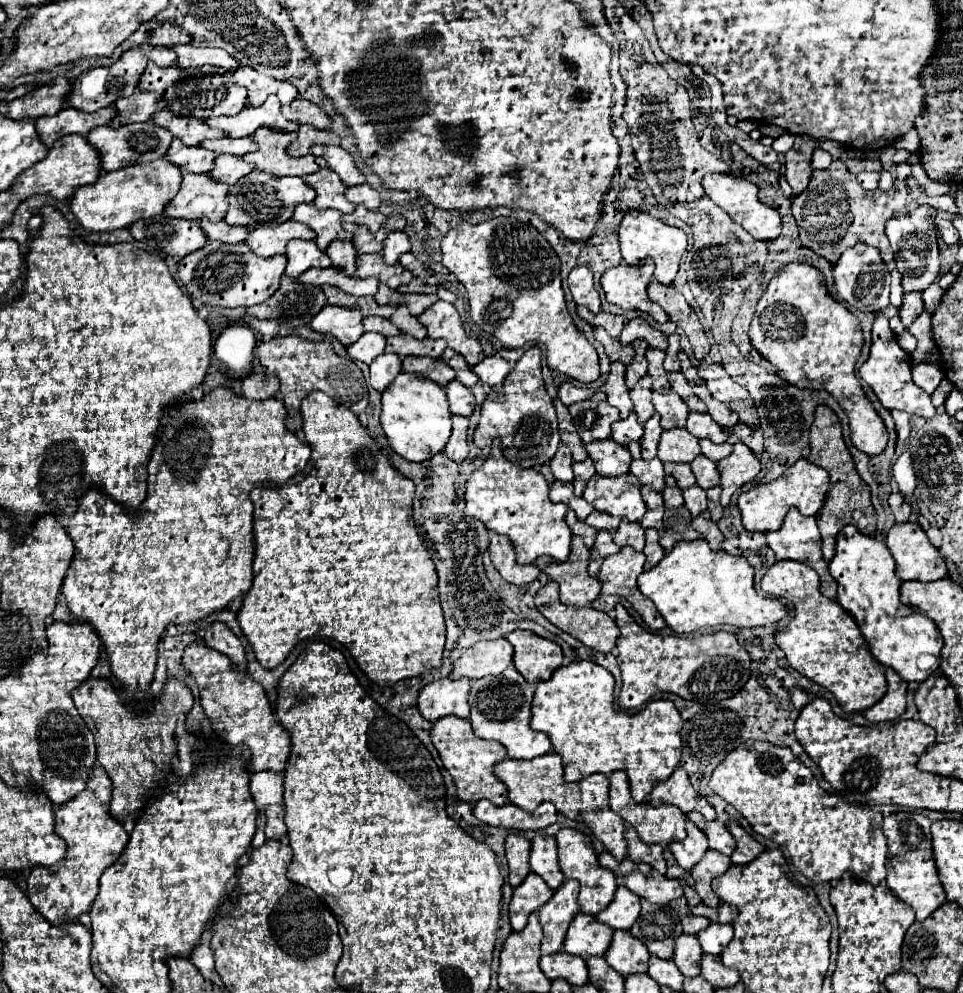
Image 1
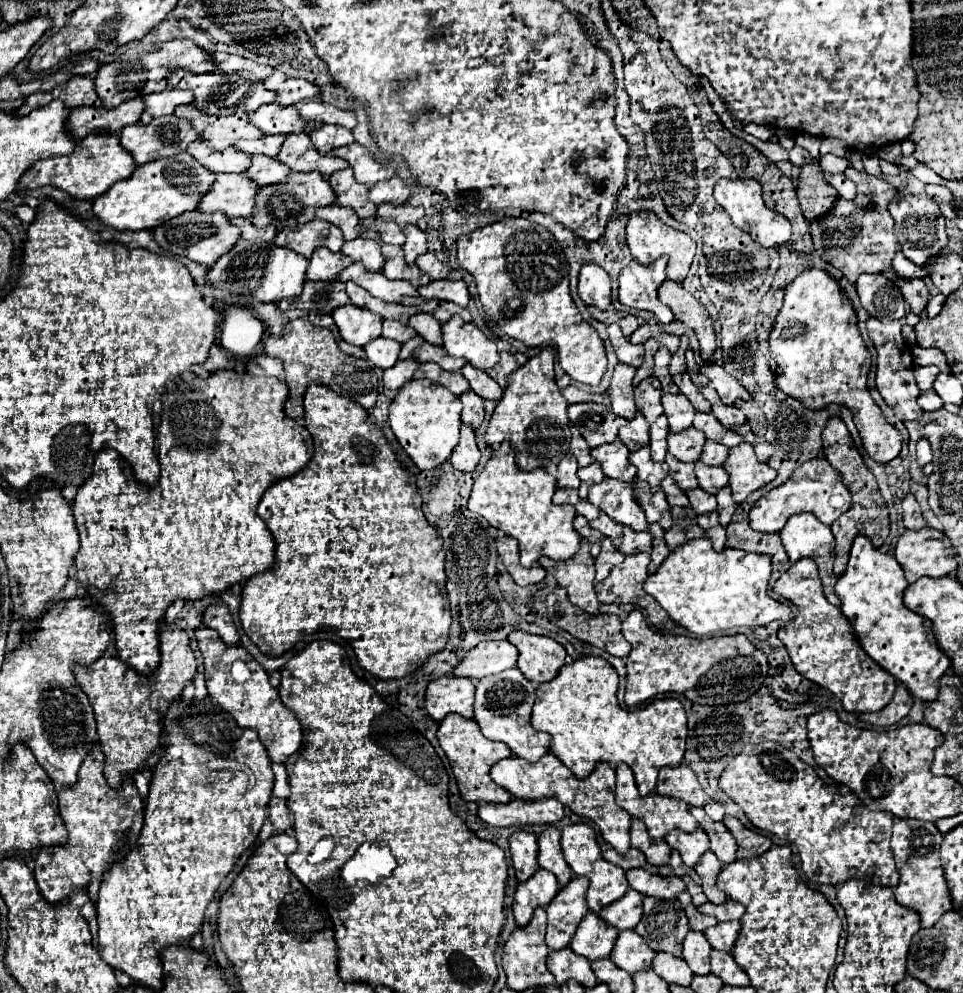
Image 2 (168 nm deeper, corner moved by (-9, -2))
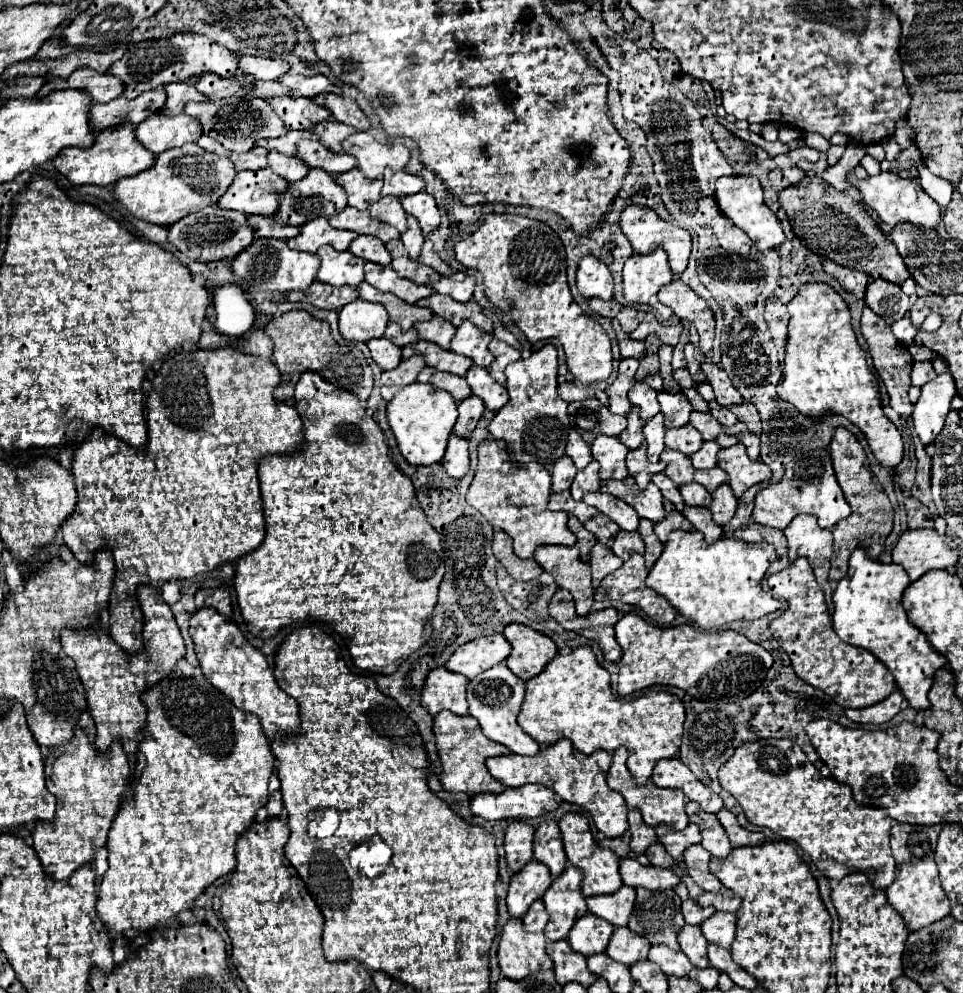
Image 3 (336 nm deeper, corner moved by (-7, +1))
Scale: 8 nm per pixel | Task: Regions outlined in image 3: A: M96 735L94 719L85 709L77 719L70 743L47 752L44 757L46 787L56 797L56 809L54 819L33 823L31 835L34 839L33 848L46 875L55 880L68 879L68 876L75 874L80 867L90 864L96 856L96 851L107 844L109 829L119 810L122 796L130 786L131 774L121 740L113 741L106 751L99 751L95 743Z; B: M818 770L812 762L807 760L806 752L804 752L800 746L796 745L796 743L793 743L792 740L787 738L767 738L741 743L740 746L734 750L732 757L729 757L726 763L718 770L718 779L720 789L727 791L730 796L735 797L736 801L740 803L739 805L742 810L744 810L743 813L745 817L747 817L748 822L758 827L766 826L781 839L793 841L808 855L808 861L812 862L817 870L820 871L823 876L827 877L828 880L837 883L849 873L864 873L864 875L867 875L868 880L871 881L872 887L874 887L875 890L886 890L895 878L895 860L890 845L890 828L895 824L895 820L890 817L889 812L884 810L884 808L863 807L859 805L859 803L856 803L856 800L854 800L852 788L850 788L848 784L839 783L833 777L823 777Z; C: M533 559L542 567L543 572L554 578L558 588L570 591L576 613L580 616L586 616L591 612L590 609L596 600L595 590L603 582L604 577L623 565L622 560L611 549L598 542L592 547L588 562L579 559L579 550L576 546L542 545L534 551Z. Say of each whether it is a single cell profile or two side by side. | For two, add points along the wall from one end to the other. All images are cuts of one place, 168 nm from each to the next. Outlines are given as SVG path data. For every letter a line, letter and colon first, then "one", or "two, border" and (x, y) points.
A: one
B: one
C: two, border (588, 562), (591, 574), (590, 582), (594, 590)

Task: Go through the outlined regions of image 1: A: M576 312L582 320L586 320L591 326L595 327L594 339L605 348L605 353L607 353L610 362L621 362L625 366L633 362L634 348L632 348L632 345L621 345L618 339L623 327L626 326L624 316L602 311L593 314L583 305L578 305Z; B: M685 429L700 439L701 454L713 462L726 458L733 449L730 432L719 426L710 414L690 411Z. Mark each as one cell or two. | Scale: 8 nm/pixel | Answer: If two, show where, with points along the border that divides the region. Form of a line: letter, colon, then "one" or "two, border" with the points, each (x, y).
A: two, border (595, 327), (601, 326), (610, 335), (617, 337)
B: two, border (700, 439), (707, 438), (717, 443), (731, 440)

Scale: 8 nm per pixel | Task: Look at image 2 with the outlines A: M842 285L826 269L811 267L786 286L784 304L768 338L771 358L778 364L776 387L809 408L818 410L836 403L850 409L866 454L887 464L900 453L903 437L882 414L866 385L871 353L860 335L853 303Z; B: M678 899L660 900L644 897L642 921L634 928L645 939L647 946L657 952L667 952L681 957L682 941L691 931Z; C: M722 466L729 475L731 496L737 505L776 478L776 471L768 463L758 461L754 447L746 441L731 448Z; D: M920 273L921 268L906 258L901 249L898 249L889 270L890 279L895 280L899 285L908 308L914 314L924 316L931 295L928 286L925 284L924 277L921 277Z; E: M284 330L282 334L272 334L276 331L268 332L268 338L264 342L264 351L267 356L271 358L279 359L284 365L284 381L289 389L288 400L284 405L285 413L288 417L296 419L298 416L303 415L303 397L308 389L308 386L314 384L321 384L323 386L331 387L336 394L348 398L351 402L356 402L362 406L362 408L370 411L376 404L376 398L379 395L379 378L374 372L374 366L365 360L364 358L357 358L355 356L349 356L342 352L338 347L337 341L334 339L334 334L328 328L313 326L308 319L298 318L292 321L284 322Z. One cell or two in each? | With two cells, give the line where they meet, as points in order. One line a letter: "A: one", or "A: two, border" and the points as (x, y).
A: one
B: one
C: one
D: two, border (890, 276), (902, 277), (906, 280), (919, 276)
E: one

